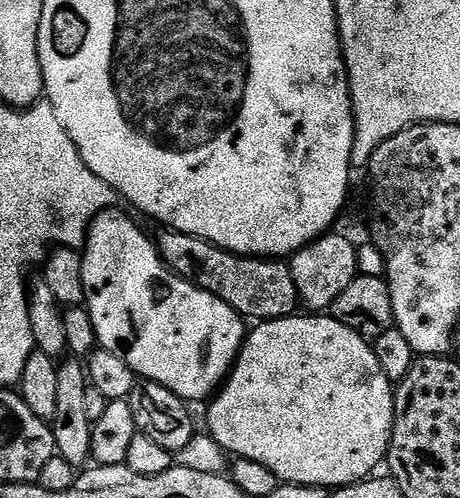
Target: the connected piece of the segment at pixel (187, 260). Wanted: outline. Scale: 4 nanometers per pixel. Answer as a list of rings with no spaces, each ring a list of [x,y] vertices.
[[[163,229],[162,235],[156,238],[158,254],[163,263],[169,266],[174,273],[188,280],[192,285],[199,286],[204,292],[212,292],[224,304],[228,304],[243,319],[269,320],[271,318],[290,318],[294,309],[299,309],[298,293],[290,275],[290,267],[285,261],[277,258],[251,258],[245,254],[233,254],[227,250],[221,250],[213,246],[208,240],[200,240],[196,236],[188,236],[184,232]]]

